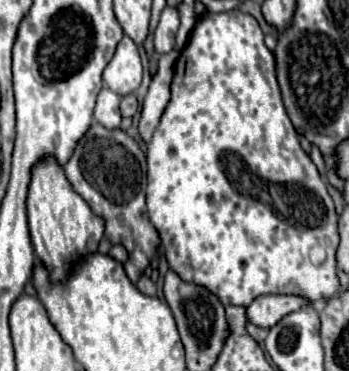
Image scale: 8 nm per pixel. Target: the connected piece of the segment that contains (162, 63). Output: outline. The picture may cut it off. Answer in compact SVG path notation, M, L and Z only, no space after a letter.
M172 50L168 54L162 54L158 56L158 68L156 68L156 74L152 76L152 82L150 82L150 88L148 88L148 94L144 98L144 104L142 104L142 114L140 114L140 122L138 122L138 132L140 132L140 138L148 144L150 142L150 136L154 134L158 122L160 122L160 116L170 100L170 82L172 82L172 68L174 68L174 62L178 58L180 50Z

